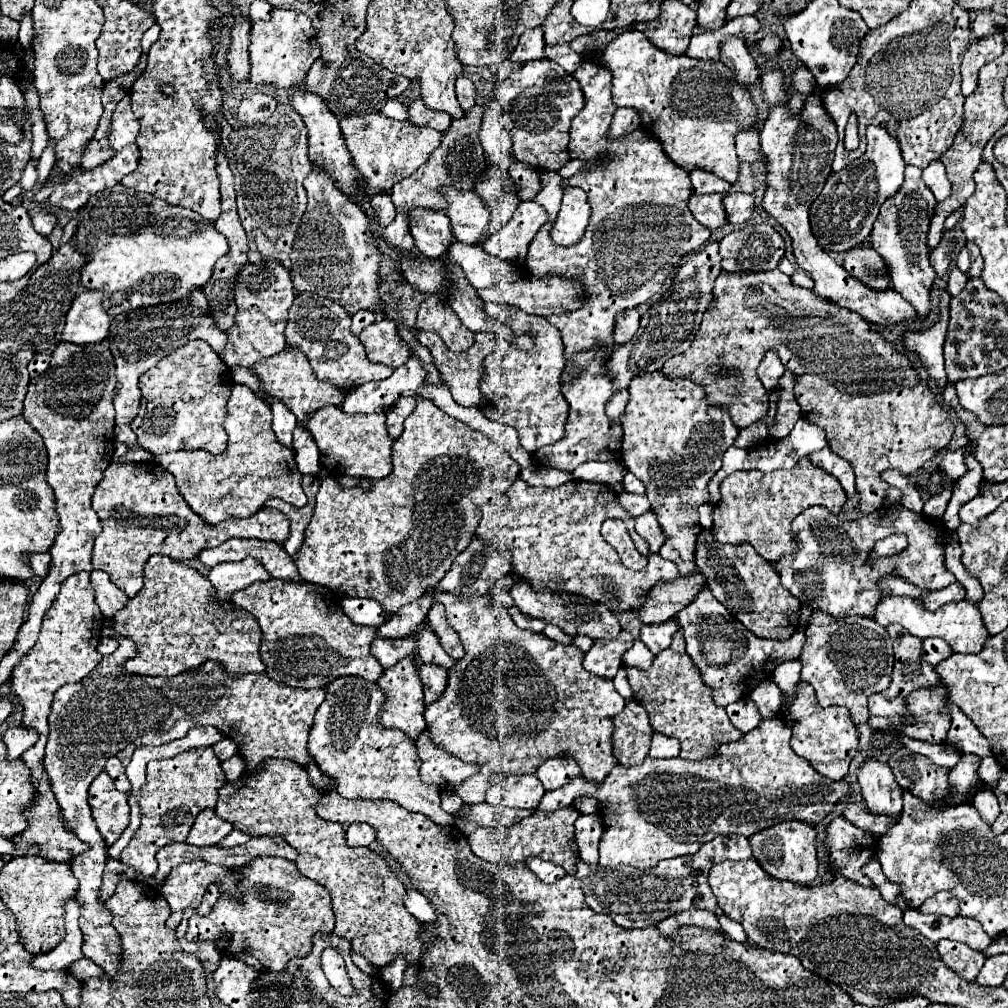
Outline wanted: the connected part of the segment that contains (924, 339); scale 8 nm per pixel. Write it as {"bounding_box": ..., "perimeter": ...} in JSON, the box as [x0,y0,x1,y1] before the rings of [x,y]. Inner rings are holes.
{"bounding_box":[905,290,949,388],"perimeter":[[[943,290],[941,294],[941,316],[935,324],[935,328],[927,328],[923,332],[907,332],[905,334],[905,344],[909,350],[913,350],[921,362],[927,366],[929,376],[941,386],[945,388],[947,380],[945,380],[945,370],[943,370],[943,342],[945,342],[945,334],[947,334],[947,306],[949,306],[949,292]]]}

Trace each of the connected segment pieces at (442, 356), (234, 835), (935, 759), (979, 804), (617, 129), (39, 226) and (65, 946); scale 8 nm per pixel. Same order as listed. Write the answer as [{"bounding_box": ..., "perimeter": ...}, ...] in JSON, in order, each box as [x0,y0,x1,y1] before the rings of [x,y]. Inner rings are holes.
[{"bounding_box":[415,330,495,406],"perimeter":[[[415,330],[415,338],[425,346],[429,348],[431,352],[431,358],[433,358],[433,364],[435,368],[439,370],[441,374],[441,380],[449,386],[451,394],[453,394],[453,400],[461,406],[477,406],[481,402],[481,390],[479,390],[479,380],[481,380],[481,362],[483,358],[493,350],[495,346],[495,336],[489,334],[489,332],[477,332],[475,334],[475,342],[469,350],[461,352],[461,354],[451,354],[449,348],[443,344],[443,340],[435,334],[435,332],[425,332],[425,330]]]},{"bounding_box":[217,830,249,848],"perimeter":[[[233,830],[233,832],[229,832],[217,846],[219,848],[227,848],[227,846],[239,846],[239,844],[245,844],[249,840],[249,836],[245,836],[245,832],[237,832],[237,830]]]},{"bounding_box":[903,740,961,768],"perimeter":[[[903,740],[903,744],[915,752],[915,754],[923,754],[927,756],[933,764],[939,764],[939,766],[947,766],[947,768],[953,768],[959,758],[961,758],[961,752],[957,752],[957,748],[949,748],[949,744],[925,744],[925,742],[917,742],[917,740]]]},{"bounding_box":[973,788,1001,824],"perimeter":[[[985,788],[981,792],[977,792],[973,796],[973,806],[979,810],[981,818],[989,824],[995,822],[995,818],[1001,814],[999,810],[999,802],[997,802],[997,796],[993,796],[993,790],[991,788]]]},{"bounding_box":[609,108,641,138],"perimeter":[[[617,108],[613,114],[611,128],[609,128],[609,136],[617,138],[617,136],[623,136],[637,128],[641,128],[641,120],[639,120],[637,112],[633,112],[633,108]]]},{"bounding_box":[31,214,57,236],"perimeter":[[[35,214],[31,220],[33,220],[35,230],[41,232],[43,236],[49,236],[51,230],[55,228],[55,222],[57,222],[57,218],[53,214]]]},{"bounding_box":[31,900,83,970],"perimeter":[[[69,900],[67,908],[65,908],[65,922],[67,922],[67,934],[63,938],[63,942],[53,948],[53,952],[49,954],[39,954],[31,960],[33,968],[37,970],[67,970],[71,962],[81,960],[81,944],[83,944],[83,936],[81,936],[81,928],[77,924],[79,920],[79,906],[77,900]]]}]

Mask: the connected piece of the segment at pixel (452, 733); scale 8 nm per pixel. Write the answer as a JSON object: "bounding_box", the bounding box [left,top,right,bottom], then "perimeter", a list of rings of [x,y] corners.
{"bounding_box":[425,592,625,806],"perimeter":[[[435,592],[433,596],[445,606],[447,622],[461,636],[467,654],[449,670],[447,688],[439,700],[427,706],[425,722],[431,742],[437,748],[445,748],[463,762],[477,764],[481,768],[479,774],[473,774],[455,788],[463,802],[469,806],[485,802],[485,790],[489,788],[493,774],[533,774],[547,758],[561,754],[577,760],[585,780],[601,784],[601,780],[605,780],[617,764],[617,760],[611,756],[613,752],[609,744],[613,732],[611,718],[625,706],[625,700],[617,694],[613,682],[609,678],[597,678],[585,672],[581,666],[583,652],[575,644],[557,644],[545,634],[517,628],[507,610],[489,608],[489,604],[485,604],[489,596],[479,596],[477,600],[469,602],[457,600],[457,596],[449,596],[449,592]]]}

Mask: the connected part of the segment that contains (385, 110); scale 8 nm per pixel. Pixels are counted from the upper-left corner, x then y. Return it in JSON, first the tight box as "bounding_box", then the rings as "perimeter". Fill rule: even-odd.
{"bounding_box":[381,100,409,120],"perimeter":[[[387,100],[385,106],[381,108],[381,114],[387,118],[393,118],[393,120],[409,120],[407,106],[401,104],[399,100]]]}

